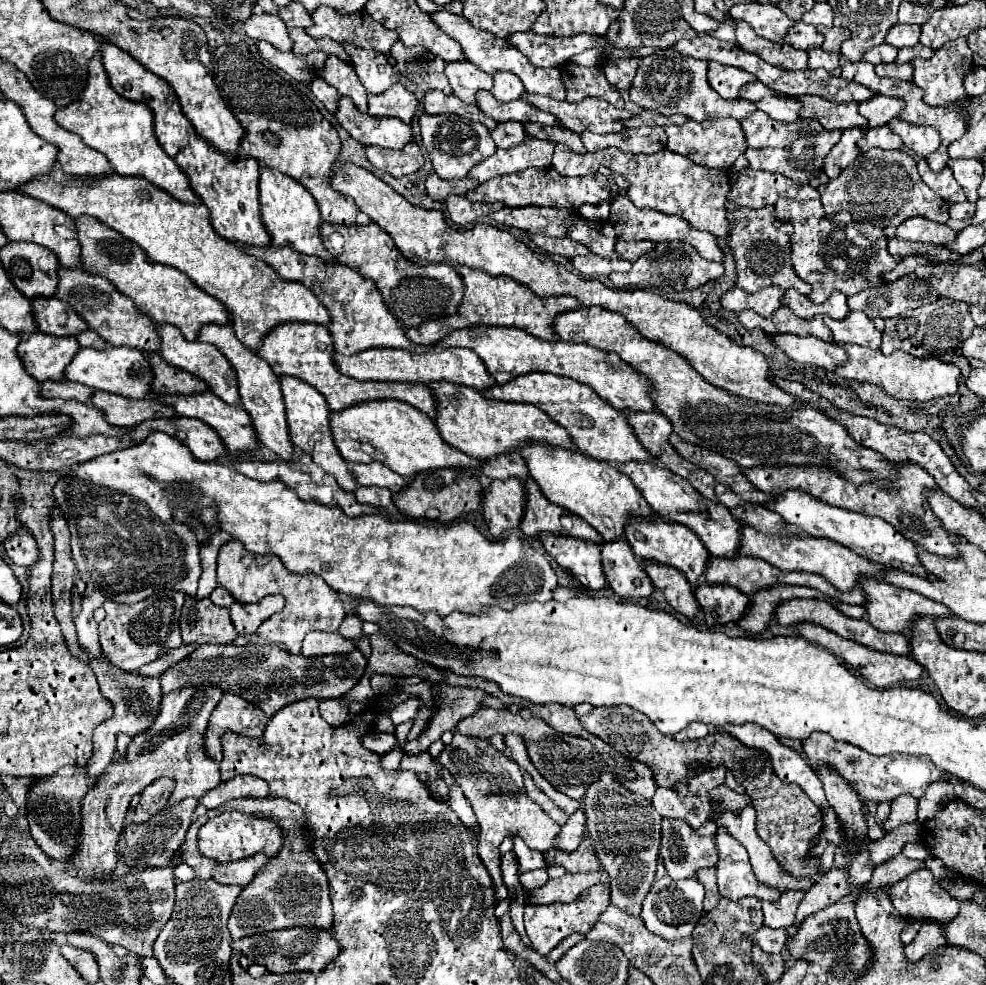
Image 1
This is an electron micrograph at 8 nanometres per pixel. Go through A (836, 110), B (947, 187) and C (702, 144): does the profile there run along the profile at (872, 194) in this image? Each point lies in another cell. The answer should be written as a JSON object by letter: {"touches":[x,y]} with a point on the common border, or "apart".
{"A":"apart","B":{"touches":[930,187]},"C":"apart"}

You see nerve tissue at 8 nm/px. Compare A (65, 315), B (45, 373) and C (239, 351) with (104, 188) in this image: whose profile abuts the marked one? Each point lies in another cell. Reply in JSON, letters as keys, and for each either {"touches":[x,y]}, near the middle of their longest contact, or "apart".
{"A":"apart","B":"apart","C":{"touches":[239,339]}}

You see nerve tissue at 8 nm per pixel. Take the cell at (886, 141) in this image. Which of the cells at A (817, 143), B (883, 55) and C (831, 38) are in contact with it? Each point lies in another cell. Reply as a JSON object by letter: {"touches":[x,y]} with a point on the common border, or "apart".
{"A":"apart","B":"apart","C":"apart"}

